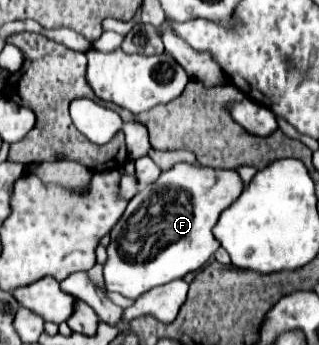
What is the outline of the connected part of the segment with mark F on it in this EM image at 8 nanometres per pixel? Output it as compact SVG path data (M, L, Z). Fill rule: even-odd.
M176 163L172 169L162 173L154 183L142 187L128 203L122 219L110 233L108 261L104 263L104 281L108 291L118 291L128 299L138 299L148 289L186 277L186 273L204 267L210 257L218 251L220 243L212 235L220 213L230 207L242 193L244 183L232 169L214 169L198 163Z

